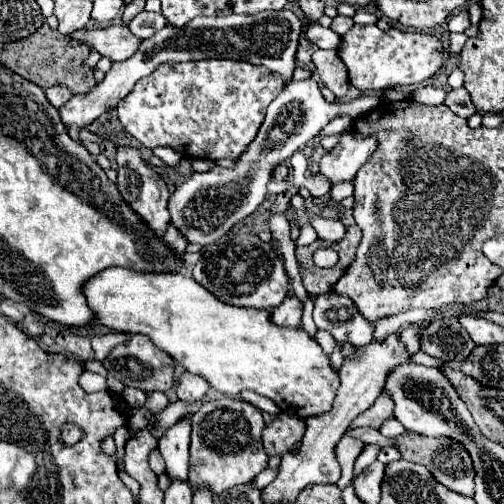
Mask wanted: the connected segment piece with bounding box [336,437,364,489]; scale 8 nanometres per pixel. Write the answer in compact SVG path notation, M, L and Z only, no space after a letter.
M342 437L336 445L336 459L342 467L342 477L340 481L336 483L340 489L344 489L350 481L352 481L352 467L354 467L354 461L356 457L360 455L364 443L358 441L358 439L350 439L350 437Z

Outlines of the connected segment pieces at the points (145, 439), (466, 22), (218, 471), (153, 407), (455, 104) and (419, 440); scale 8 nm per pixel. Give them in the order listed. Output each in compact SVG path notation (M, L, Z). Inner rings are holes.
M140 431L126 443L126 471L130 477L156 477L148 467L148 457L156 447L156 437L150 431Z
M466 9L458 11L458 13L452 15L452 19L448 21L448 31L450 31L450 33L464 33L468 27L470 27L470 17L468 17L468 11L466 11Z
M220 397L204 401L202 407L192 415L192 443L190 443L190 485L208 487L214 495L224 489L242 485L254 479L262 469L268 467L268 455L262 445L262 431L266 423L262 411L252 403Z
M152 391L152 393L148 393L148 399L146 399L146 403L144 403L144 407L152 413L152 415L158 415L158 413L162 413L166 407L168 407L168 397L164 395L164 393L160 393L160 391Z
M464 87L452 89L452 91L448 93L448 97L446 97L446 105L448 105L454 113L458 113L460 117L464 117L464 119L468 119L470 115L476 113L476 107L474 107L474 103L472 103L472 99L470 99L470 93L468 93Z
M408 433L402 437L396 437L396 443L402 453L402 459L428 467L430 473L452 491L468 495L468 497L474 495L474 467L472 467L470 455L466 453L466 449L460 443L454 443L452 439L430 439L430 437L418 435L418 433Z

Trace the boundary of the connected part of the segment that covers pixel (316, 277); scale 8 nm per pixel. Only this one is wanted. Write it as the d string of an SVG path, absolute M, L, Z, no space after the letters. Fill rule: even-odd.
M318 239L314 241L312 245L306 245L306 247L298 247L296 249L296 259L298 259L298 267L300 267L300 275L304 279L304 287L310 295L322 295L322 293L328 293L334 289L336 281L346 273L348 269L348 263L342 263L338 261L334 267L328 267L328 269L322 269L322 267L316 267L314 261L312 261L312 253L320 247L326 247L326 241Z

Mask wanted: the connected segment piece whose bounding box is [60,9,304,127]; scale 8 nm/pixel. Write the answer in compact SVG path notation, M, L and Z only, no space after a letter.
M292 9L280 11L260 11L258 15L226 15L226 17L198 17L186 23L184 27L164 27L154 37L140 43L138 51L120 63L112 63L112 69L104 75L100 83L96 83L88 93L74 95L66 105L60 109L62 123L86 127L102 113L114 109L140 81L142 77L150 75L160 63L168 61L198 61L198 59L236 59L248 61L252 65L264 65L272 73L284 77L284 85L292 81L292 73L296 69L294 53L298 47L298 37L302 33L302 19Z

